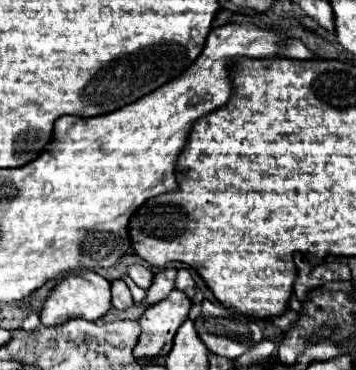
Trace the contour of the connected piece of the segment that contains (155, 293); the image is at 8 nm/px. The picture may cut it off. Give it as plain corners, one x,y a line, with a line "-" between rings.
173,268
159,270
153,278
153,284
147,288
145,302
147,304
157,304
159,300
163,300
175,288
175,274
177,274
177,270
173,270

